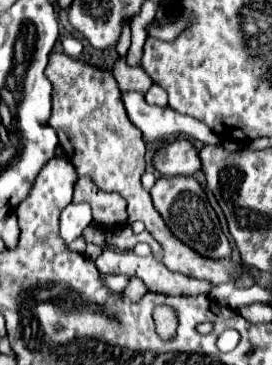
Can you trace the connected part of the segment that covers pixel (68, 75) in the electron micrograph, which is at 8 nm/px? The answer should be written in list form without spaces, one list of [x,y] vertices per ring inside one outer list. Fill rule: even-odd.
[[[51,52],[45,76],[53,84],[53,110],[49,124],[57,130],[59,138],[66,137],[61,150],[71,158],[79,176],[91,176],[93,182],[109,192],[119,192],[127,200],[127,224],[141,220],[151,236],[161,244],[161,262],[173,272],[181,272],[191,278],[209,280],[211,284],[223,284],[249,274],[243,262],[231,258],[213,260],[197,254],[193,248],[183,244],[173,236],[173,232],[163,224],[163,218],[151,202],[151,194],[141,186],[141,176],[145,172],[145,142],[141,132],[131,124],[119,86],[109,70],[91,66],[87,62],[75,60],[63,52]],[[103,90],[103,92],[101,92]],[[99,94],[99,96],[97,96]]]

